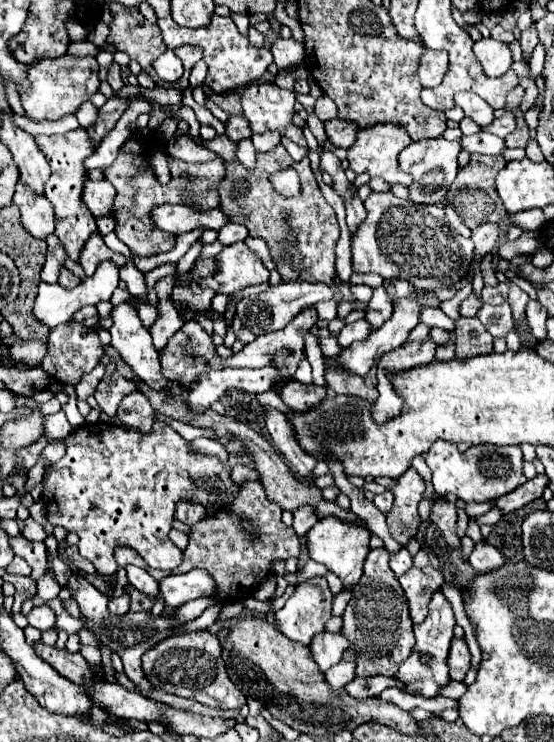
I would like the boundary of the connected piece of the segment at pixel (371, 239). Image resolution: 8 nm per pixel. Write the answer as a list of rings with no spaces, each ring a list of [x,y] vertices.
[[[370,193],[364,207],[368,217],[352,237],[352,269],[356,273],[378,273],[384,281],[406,279],[424,291],[452,287],[470,275],[474,243],[448,225],[442,207],[398,199],[394,193]]]

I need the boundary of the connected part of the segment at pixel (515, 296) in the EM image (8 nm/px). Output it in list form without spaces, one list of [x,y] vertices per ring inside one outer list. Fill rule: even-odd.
[[[502,272],[496,273],[497,279],[499,282],[508,284],[508,303],[512,307],[512,317],[514,317],[514,325],[520,327],[526,319],[526,305],[530,301],[530,297],[518,287],[512,283]]]

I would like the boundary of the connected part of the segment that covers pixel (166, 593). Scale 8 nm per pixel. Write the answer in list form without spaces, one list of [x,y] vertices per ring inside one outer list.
[[[192,569],[188,573],[170,575],[160,581],[160,597],[168,607],[180,607],[198,597],[210,597],[216,593],[216,581],[204,569]]]

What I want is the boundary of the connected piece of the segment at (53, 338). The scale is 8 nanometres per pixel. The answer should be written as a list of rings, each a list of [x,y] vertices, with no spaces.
[[[70,321],[70,323],[62,323],[62,325],[58,325],[58,327],[54,327],[50,331],[48,353],[42,359],[40,367],[52,379],[56,379],[60,383],[72,383],[72,385],[76,385],[82,379],[82,375],[90,373],[96,367],[96,363],[100,361],[102,355],[104,355],[104,347],[102,347],[100,339],[98,339],[98,333],[94,329],[88,329],[82,323]]]

